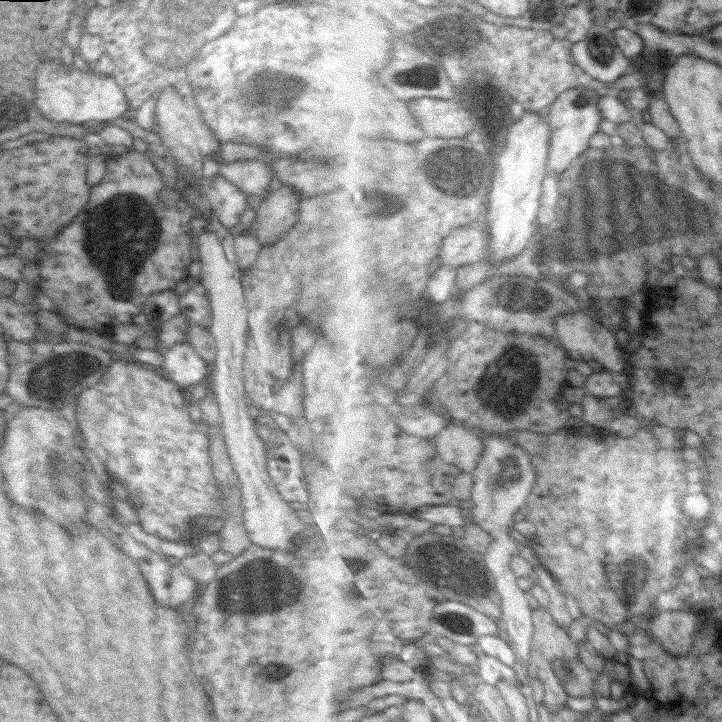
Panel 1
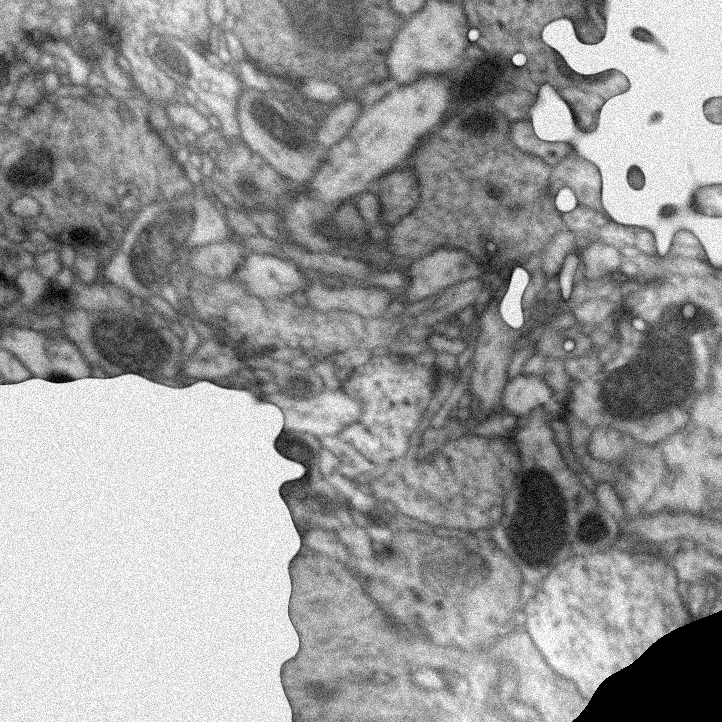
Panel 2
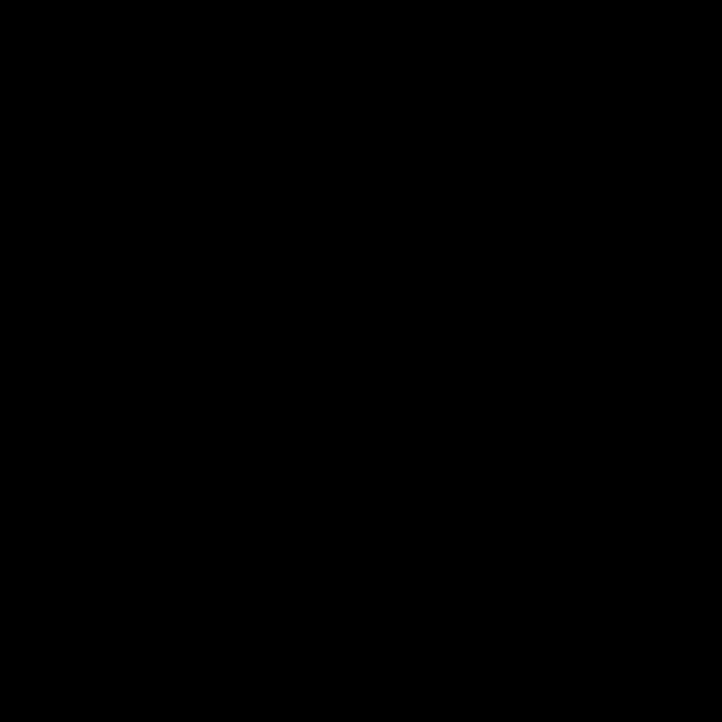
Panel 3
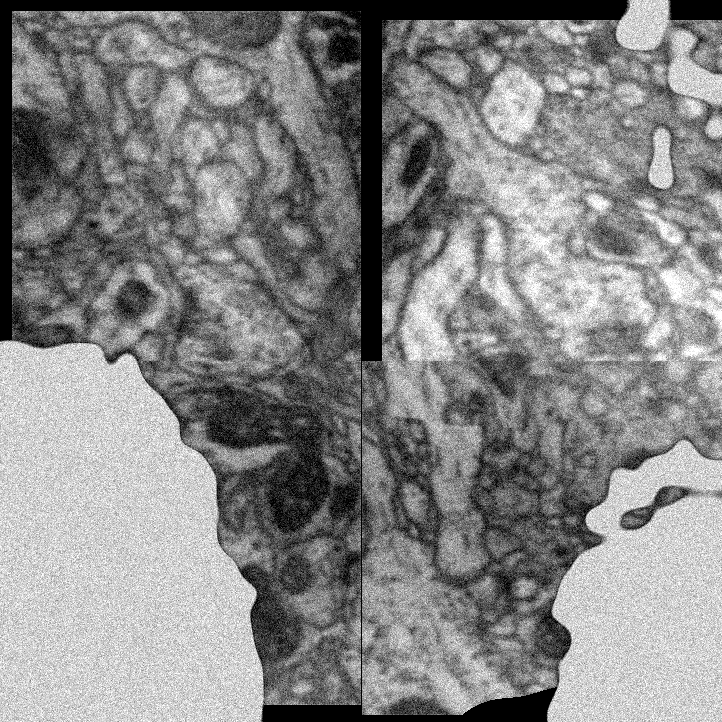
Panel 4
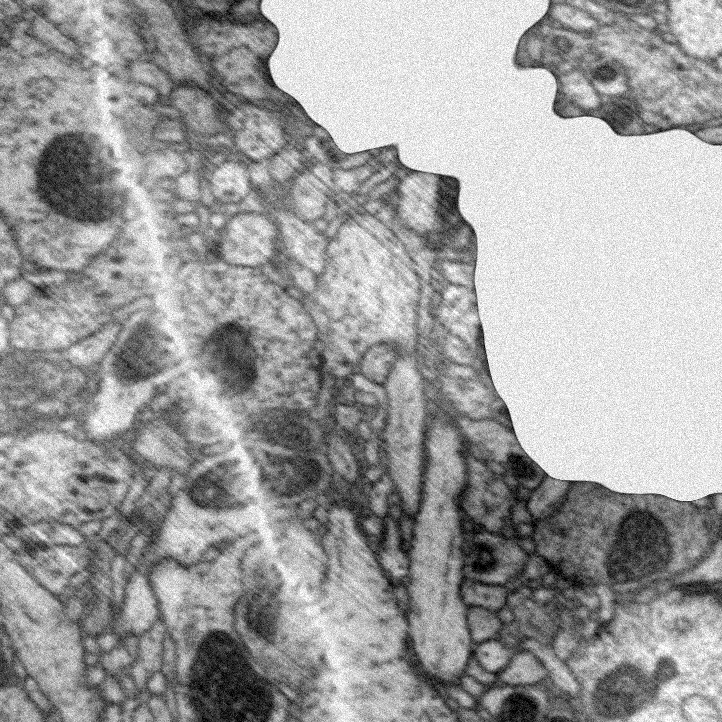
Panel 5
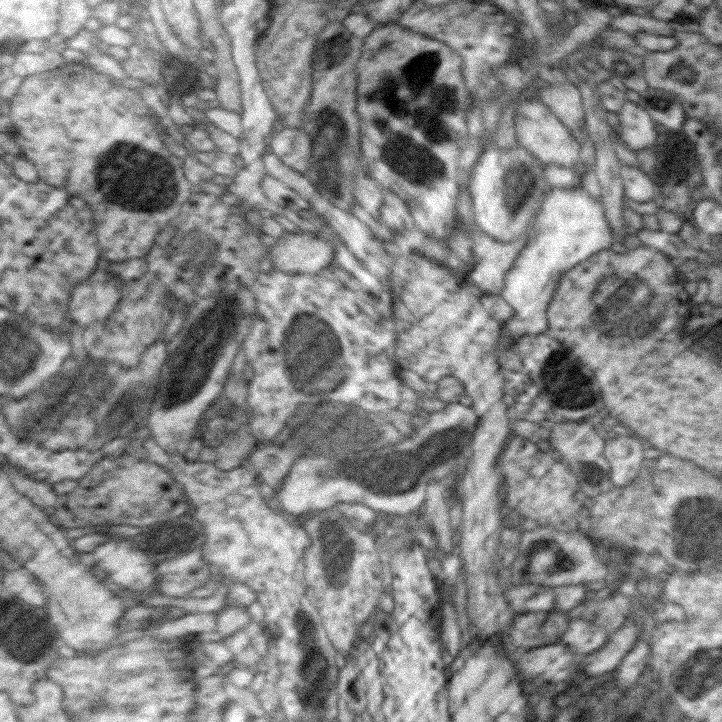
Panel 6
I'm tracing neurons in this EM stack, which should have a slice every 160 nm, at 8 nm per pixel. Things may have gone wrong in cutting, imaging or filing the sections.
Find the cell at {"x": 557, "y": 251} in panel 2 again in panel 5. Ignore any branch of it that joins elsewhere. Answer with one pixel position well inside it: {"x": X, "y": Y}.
{"x": 250, "y": 239}

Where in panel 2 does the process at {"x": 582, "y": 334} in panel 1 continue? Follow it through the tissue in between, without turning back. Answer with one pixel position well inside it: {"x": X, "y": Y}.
{"x": 218, "y": 91}

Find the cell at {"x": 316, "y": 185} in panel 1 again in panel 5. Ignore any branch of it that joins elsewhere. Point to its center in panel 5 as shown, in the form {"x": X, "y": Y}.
{"x": 259, "y": 135}

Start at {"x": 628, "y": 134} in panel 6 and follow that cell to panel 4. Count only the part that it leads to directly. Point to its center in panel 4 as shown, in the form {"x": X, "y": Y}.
{"x": 550, "y": 28}

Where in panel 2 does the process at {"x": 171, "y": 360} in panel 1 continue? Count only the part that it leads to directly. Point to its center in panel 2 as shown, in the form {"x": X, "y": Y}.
{"x": 522, "y": 394}

